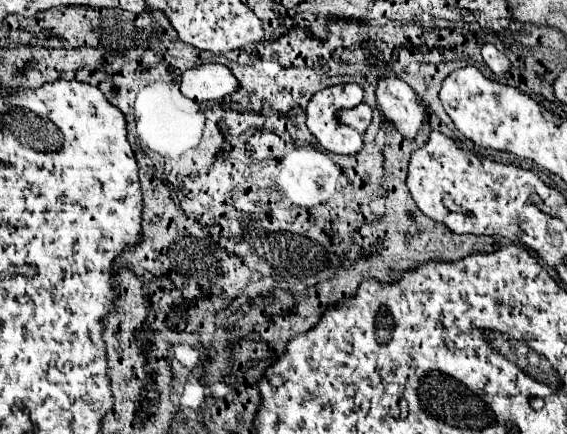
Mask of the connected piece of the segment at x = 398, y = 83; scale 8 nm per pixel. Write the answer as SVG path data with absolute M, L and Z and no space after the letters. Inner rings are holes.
M383 77L377 83L377 105L381 113L395 123L407 139L417 135L425 119L425 109L417 101L417 93L397 77Z

